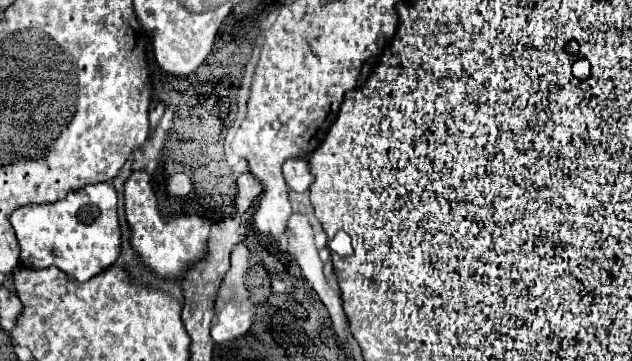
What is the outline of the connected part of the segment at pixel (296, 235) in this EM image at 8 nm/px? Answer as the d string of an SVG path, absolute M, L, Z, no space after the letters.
M295 213L295 215L289 217L287 239L289 239L287 253L303 269L305 279L313 285L319 299L327 307L339 339L347 345L347 319L345 319L345 313L343 313L343 307L341 307L341 297L329 287L329 283L323 277L323 263L321 263L317 247L313 243L313 229L311 229L305 215Z

